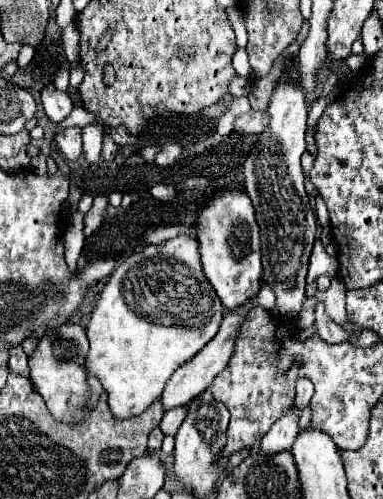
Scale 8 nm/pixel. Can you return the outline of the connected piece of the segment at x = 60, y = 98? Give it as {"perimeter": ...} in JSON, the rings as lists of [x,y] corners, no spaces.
{"perimeter":[[[48,84],[42,90],[42,106],[44,106],[46,116],[54,124],[60,124],[64,118],[68,118],[70,112],[72,112],[72,108],[74,108],[70,96],[66,92],[58,92],[52,84]]]}

